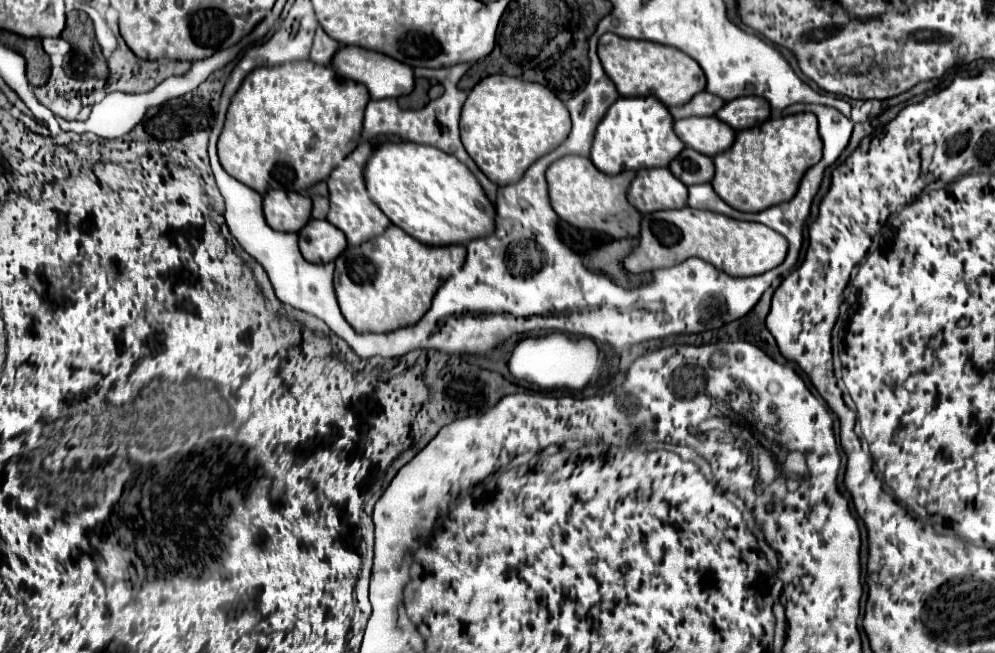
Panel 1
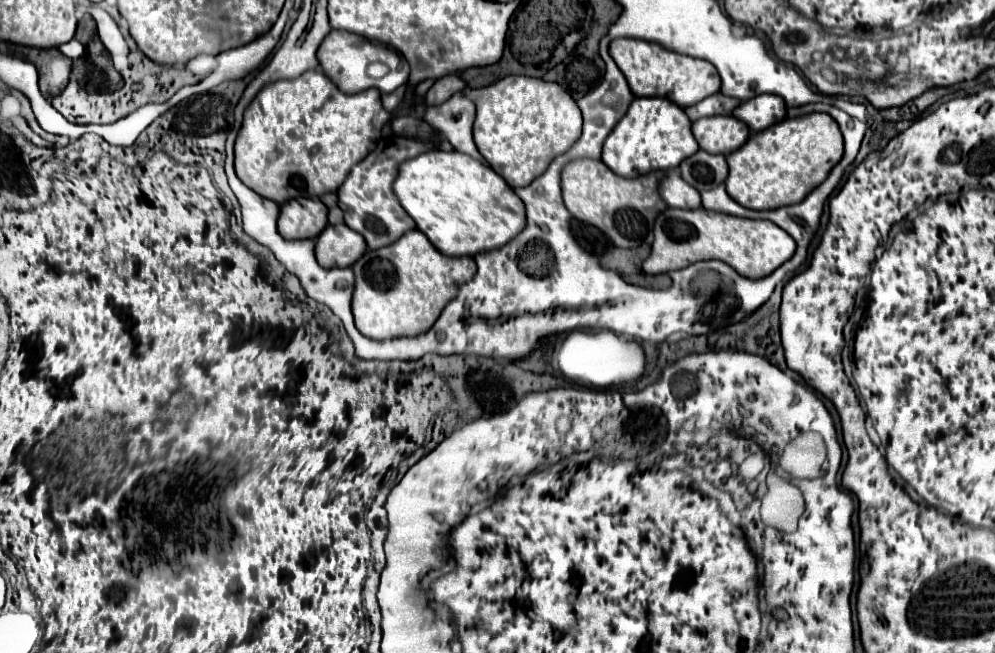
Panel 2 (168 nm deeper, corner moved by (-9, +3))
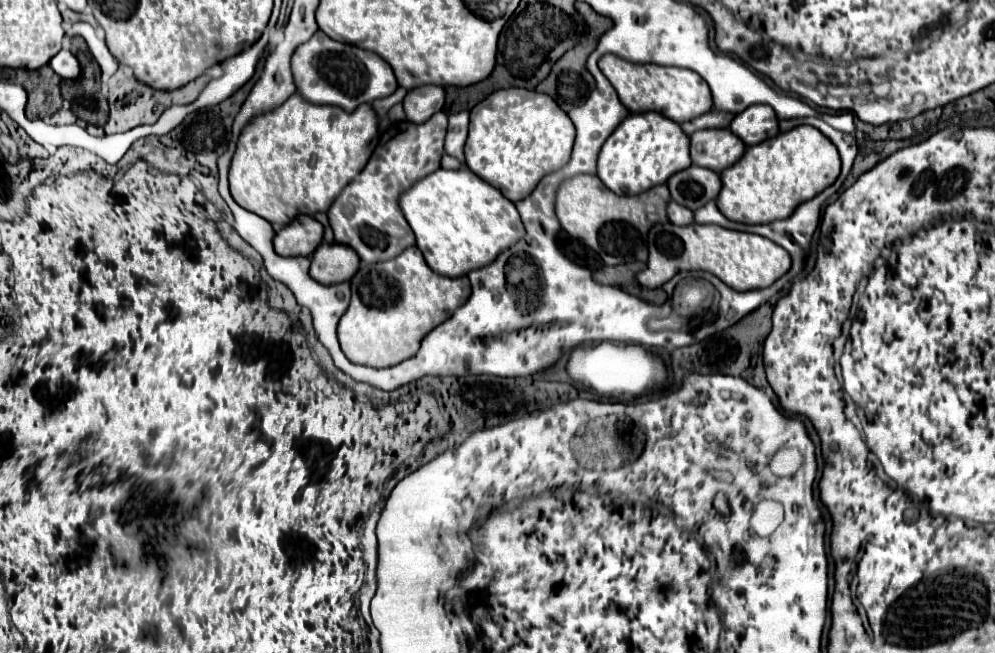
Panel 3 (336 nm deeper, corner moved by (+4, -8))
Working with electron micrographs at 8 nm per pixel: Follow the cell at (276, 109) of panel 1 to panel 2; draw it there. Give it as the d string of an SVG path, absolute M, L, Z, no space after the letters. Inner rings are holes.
M318 69L306 71L292 81L270 83L254 97L244 113L244 123L234 147L236 175L246 187L278 205L294 197L318 199L326 193L336 193L350 169L376 149L380 131L388 119L390 113L382 107L378 89L366 89L358 95L346 95L340 93L340 89Z

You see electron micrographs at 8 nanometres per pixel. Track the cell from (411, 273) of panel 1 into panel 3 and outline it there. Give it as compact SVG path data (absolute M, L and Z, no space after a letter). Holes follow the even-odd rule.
M411 246L385 262L363 262L351 278L351 304L339 320L337 332L341 348L355 364L373 368L395 366L401 360L415 356L421 338L447 320L469 294L471 286L467 276L449 278L433 272L417 246Z

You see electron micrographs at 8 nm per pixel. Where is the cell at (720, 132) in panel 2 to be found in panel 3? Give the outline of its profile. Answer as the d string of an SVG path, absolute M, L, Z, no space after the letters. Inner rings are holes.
M729 128L697 130L691 134L689 140L691 140L693 164L707 166L709 170L715 170L715 172L729 168L745 152L743 140L733 136L733 132L729 132Z

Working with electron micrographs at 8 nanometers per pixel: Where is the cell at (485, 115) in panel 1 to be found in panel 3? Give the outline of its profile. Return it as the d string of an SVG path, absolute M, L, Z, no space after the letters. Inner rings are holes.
M505 88L489 94L471 110L465 162L507 200L519 202L547 172L559 170L569 162L573 140L575 126L551 96L523 88Z

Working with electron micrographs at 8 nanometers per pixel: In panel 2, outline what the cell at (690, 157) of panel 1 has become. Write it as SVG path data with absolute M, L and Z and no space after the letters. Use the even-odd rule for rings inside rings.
M698 151L692 157L684 159L678 165L680 177L696 187L698 191L714 189L716 185L724 183L728 177L728 163L724 155L712 155L706 151Z

